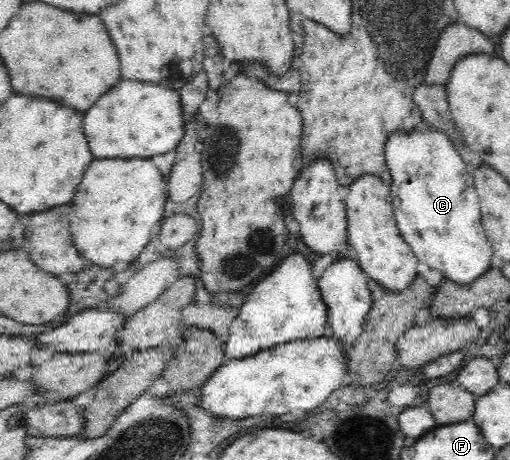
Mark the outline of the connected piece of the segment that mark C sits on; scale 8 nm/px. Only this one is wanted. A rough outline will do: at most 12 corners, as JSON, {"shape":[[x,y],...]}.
{"shape":[[438,128],[393,131],[393,213],[412,252],[474,282],[494,252]]}

